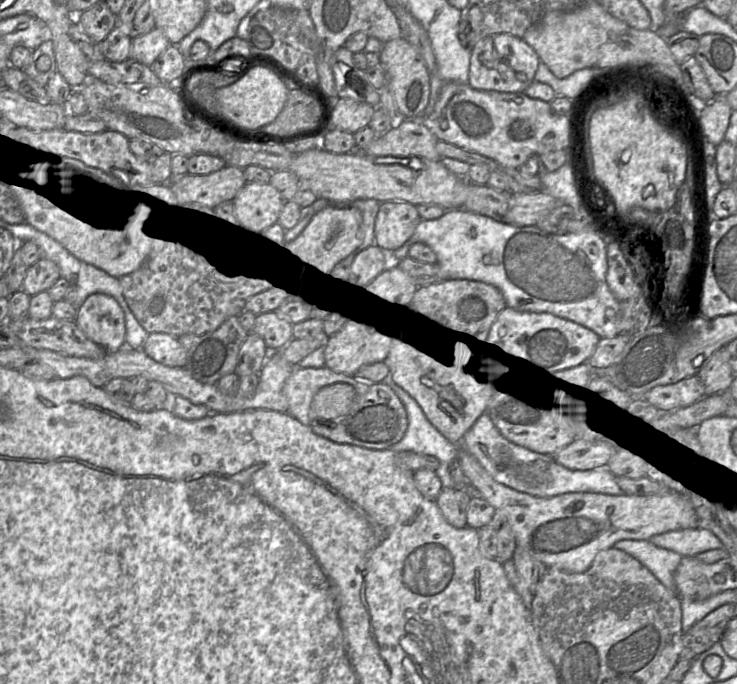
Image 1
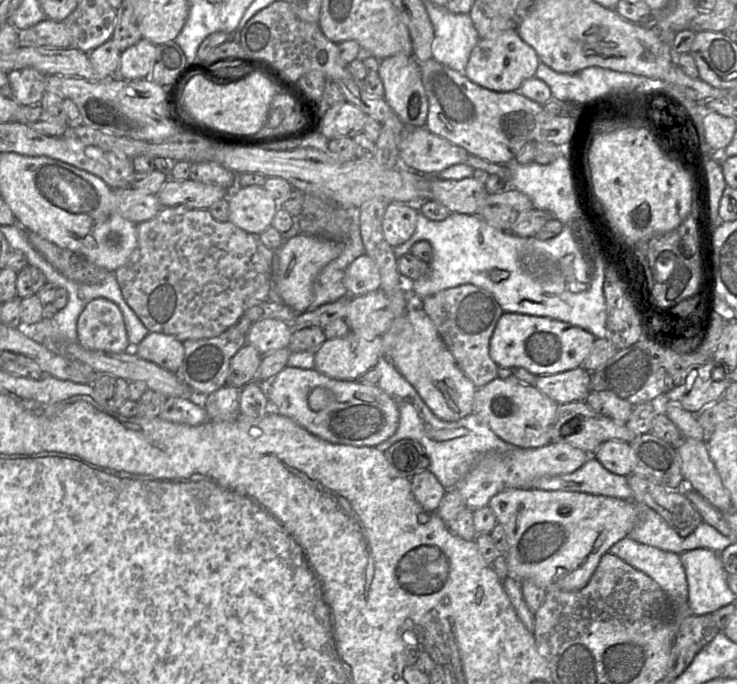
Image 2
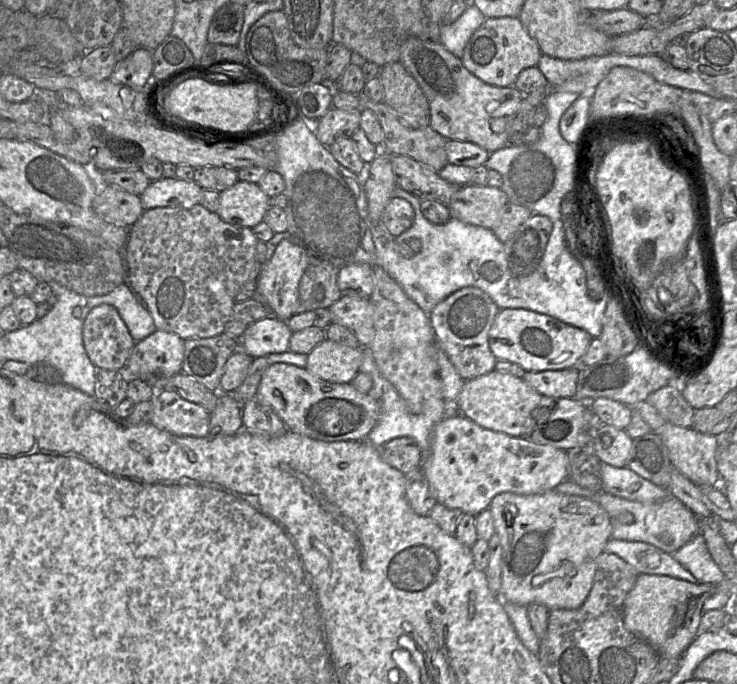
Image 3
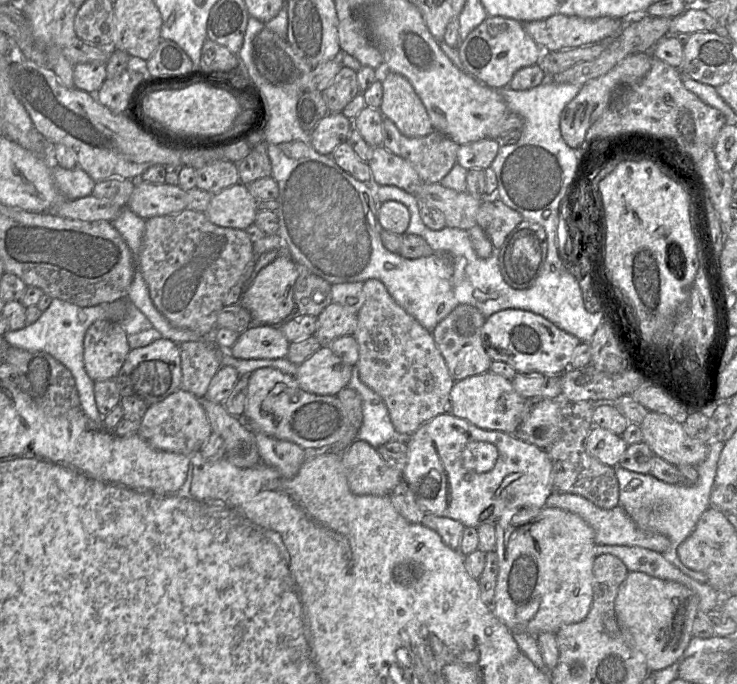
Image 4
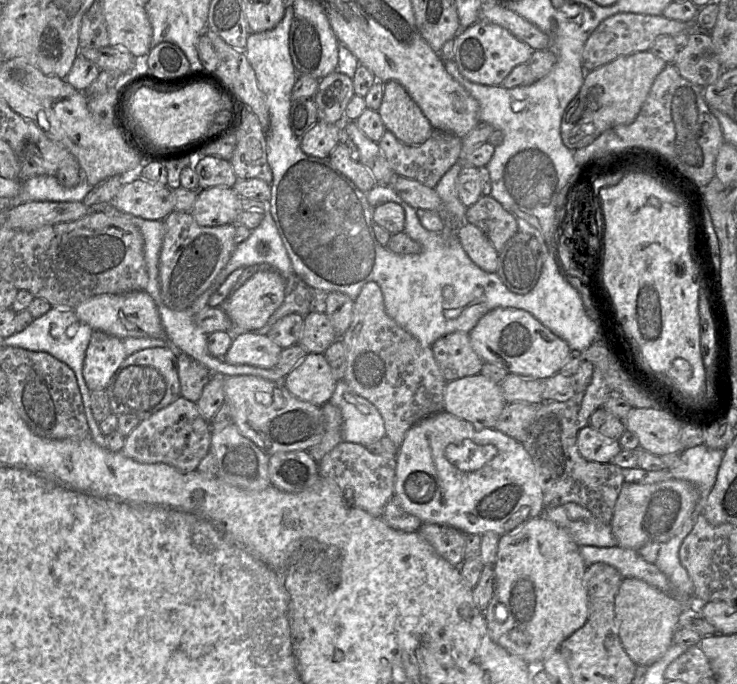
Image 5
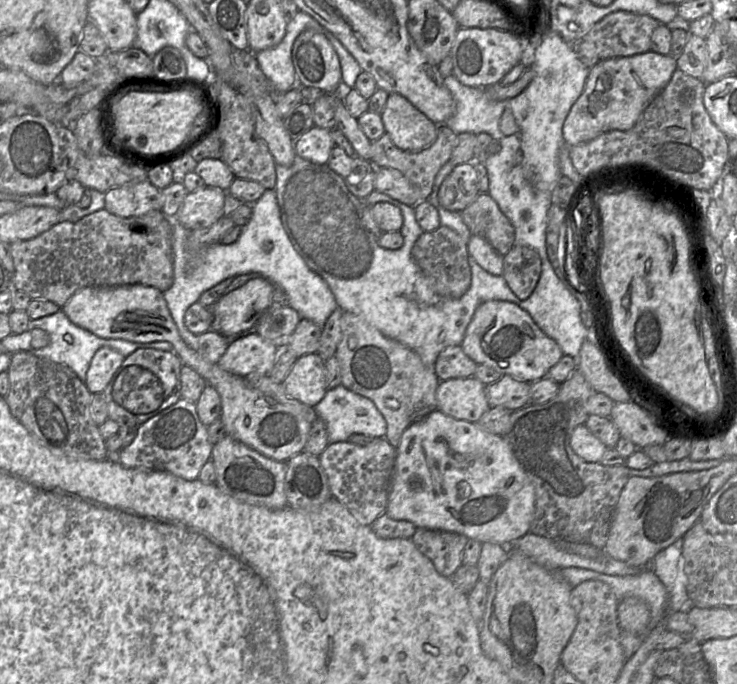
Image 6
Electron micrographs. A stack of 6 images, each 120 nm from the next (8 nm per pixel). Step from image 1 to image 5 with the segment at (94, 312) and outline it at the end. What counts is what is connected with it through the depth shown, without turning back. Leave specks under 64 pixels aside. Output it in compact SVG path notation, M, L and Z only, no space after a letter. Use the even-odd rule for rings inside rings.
M94 330L83 363L88 388L91 391L105 389L126 357L123 339Z

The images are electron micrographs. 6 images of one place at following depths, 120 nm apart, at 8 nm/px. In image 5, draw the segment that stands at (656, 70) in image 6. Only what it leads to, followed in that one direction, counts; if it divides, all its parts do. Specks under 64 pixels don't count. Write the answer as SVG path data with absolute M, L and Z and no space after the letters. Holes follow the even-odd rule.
M650 51L636 52L620 57L590 72L586 72L578 94L568 104L561 120L561 138L572 151L584 148L604 131L632 123L657 75L667 63Z

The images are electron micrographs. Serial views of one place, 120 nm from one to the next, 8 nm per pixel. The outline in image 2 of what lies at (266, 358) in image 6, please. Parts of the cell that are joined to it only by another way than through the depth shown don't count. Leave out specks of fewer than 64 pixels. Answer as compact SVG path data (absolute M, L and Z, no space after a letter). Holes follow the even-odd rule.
M263 319L254 322L246 335L247 343L262 355L287 348L290 345L293 326L280 319Z

